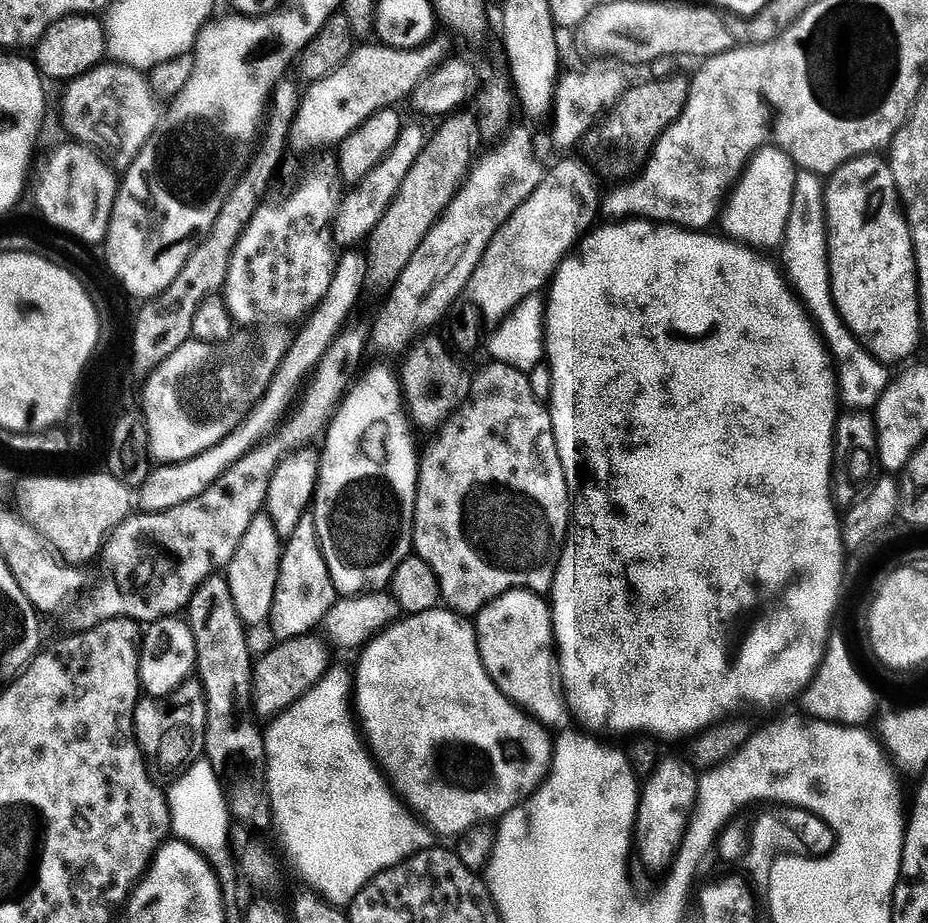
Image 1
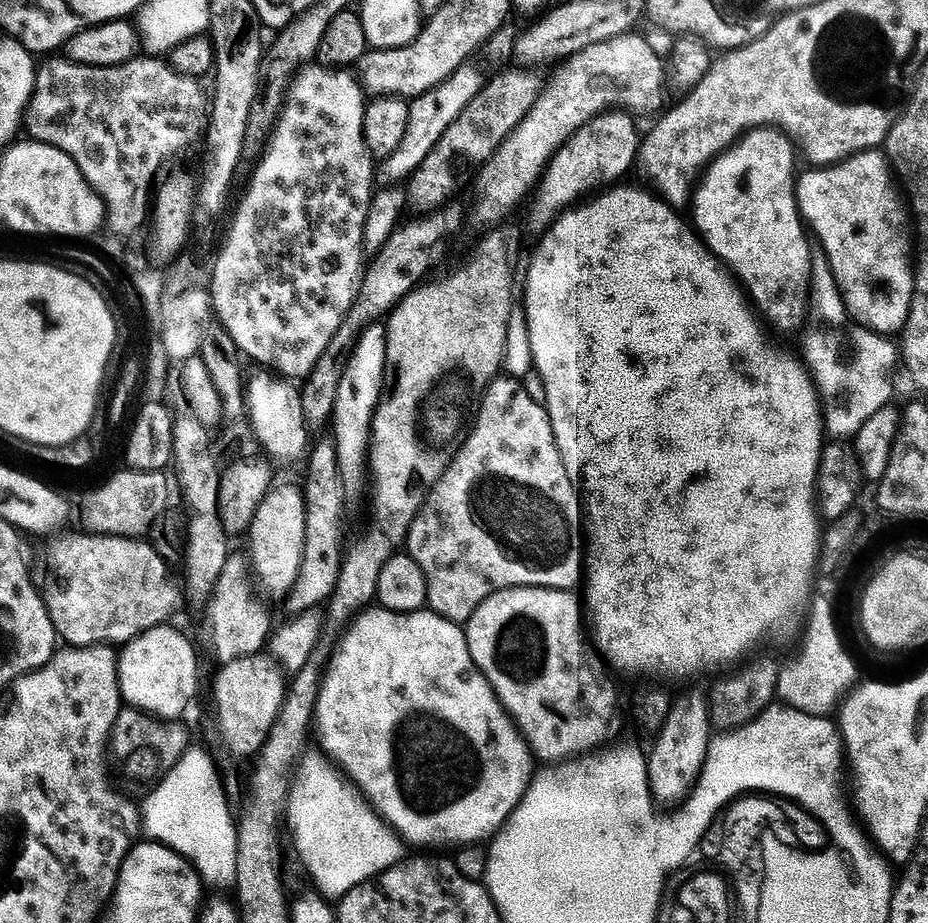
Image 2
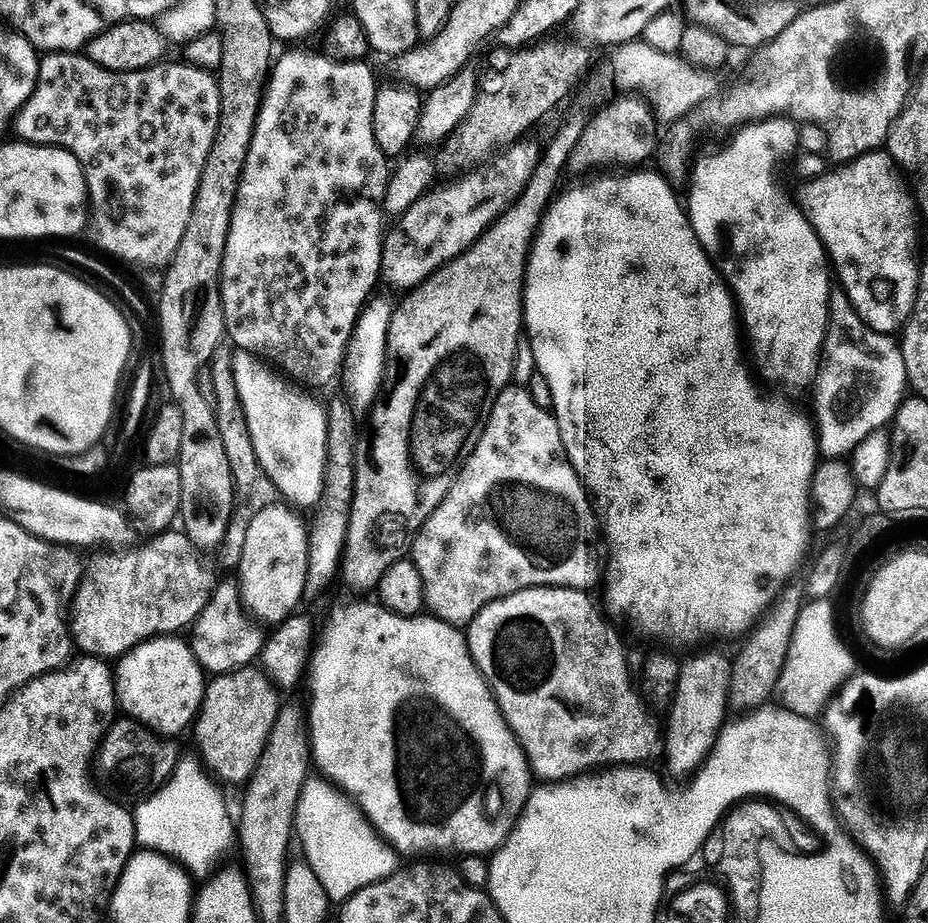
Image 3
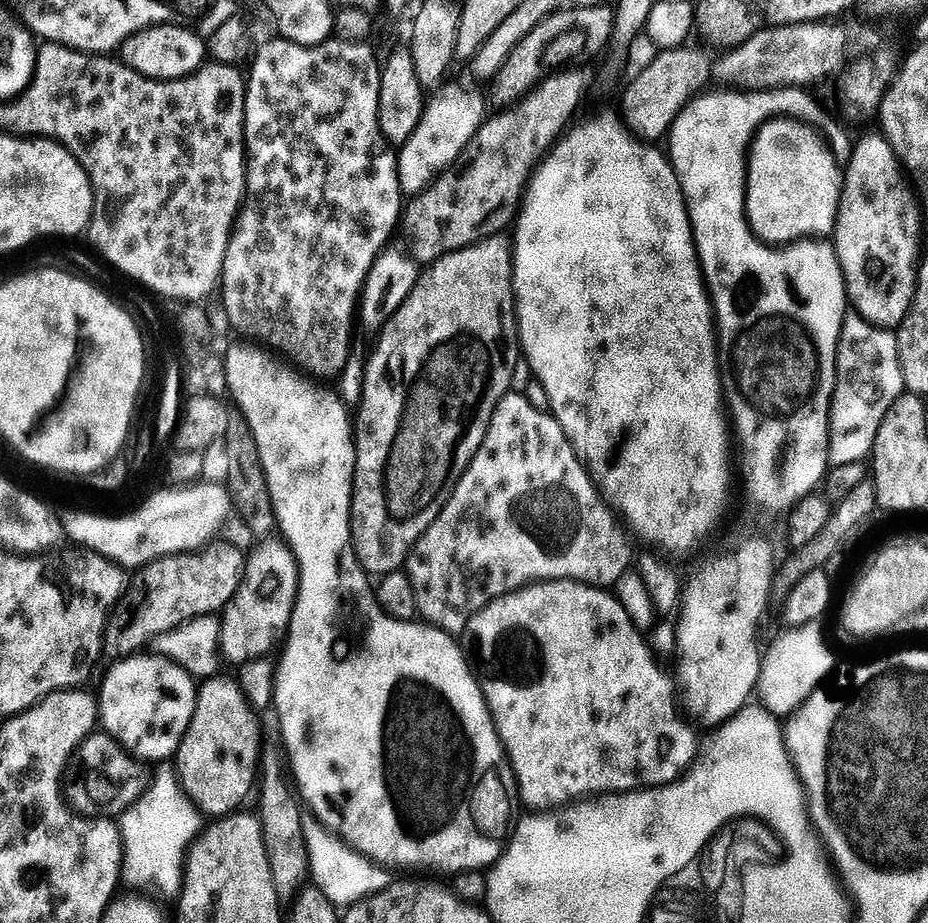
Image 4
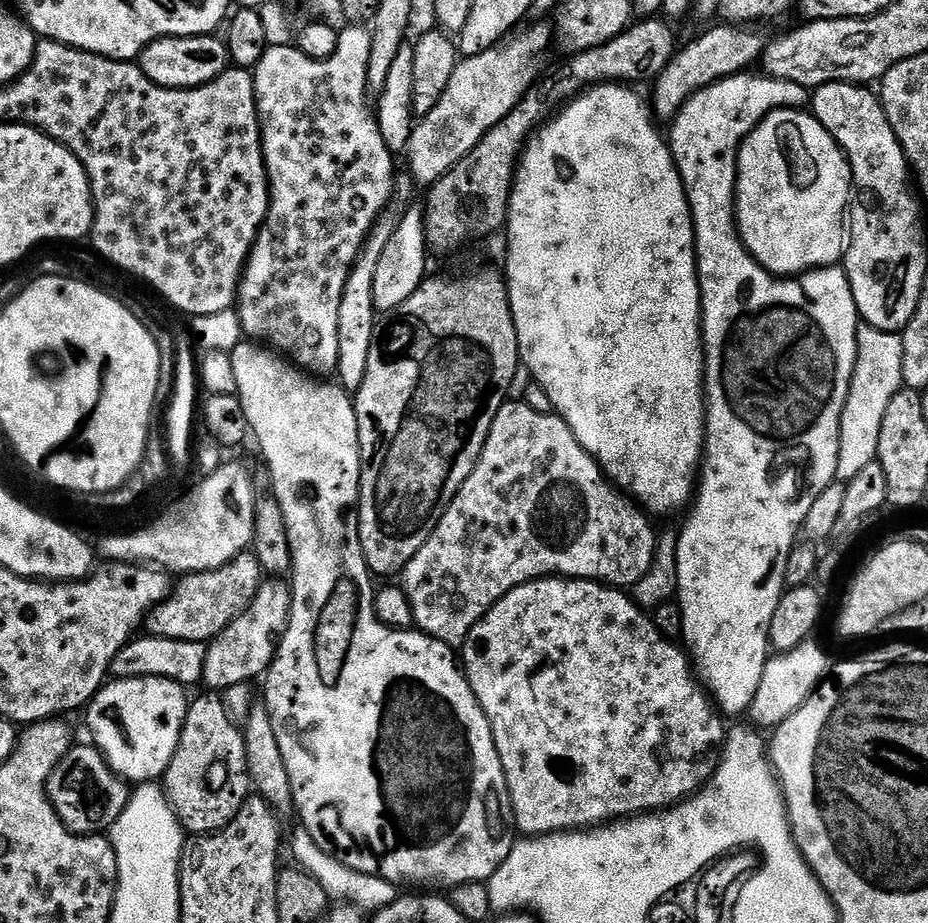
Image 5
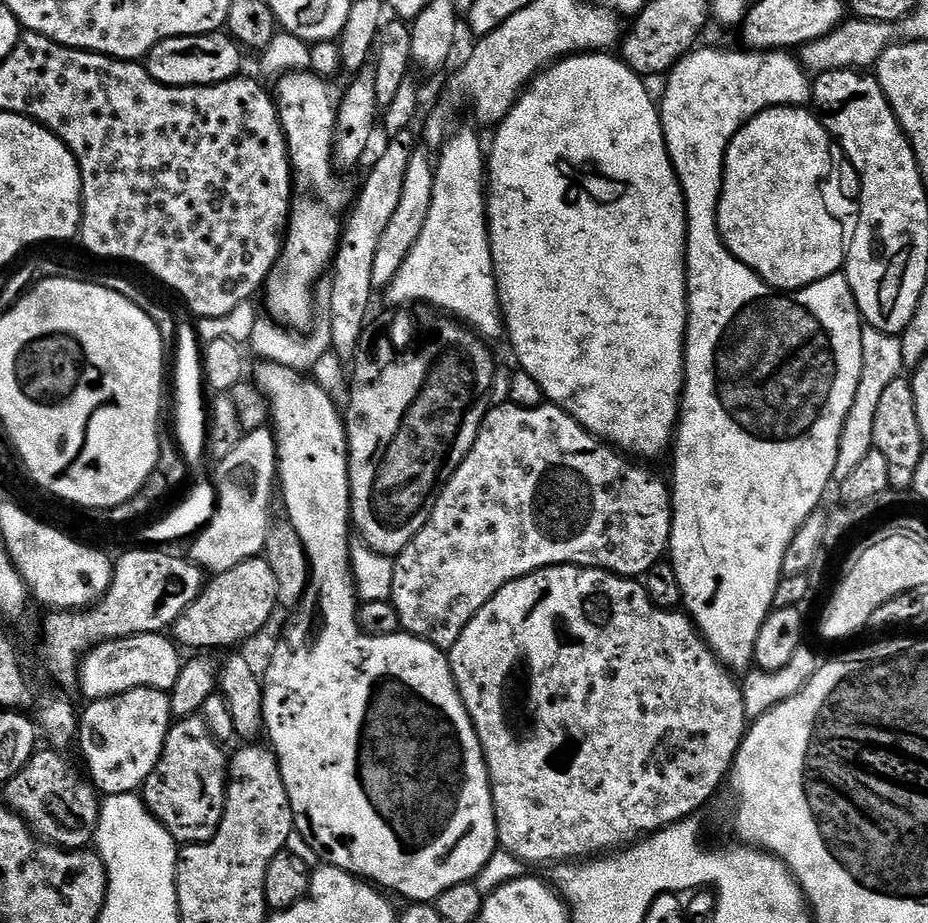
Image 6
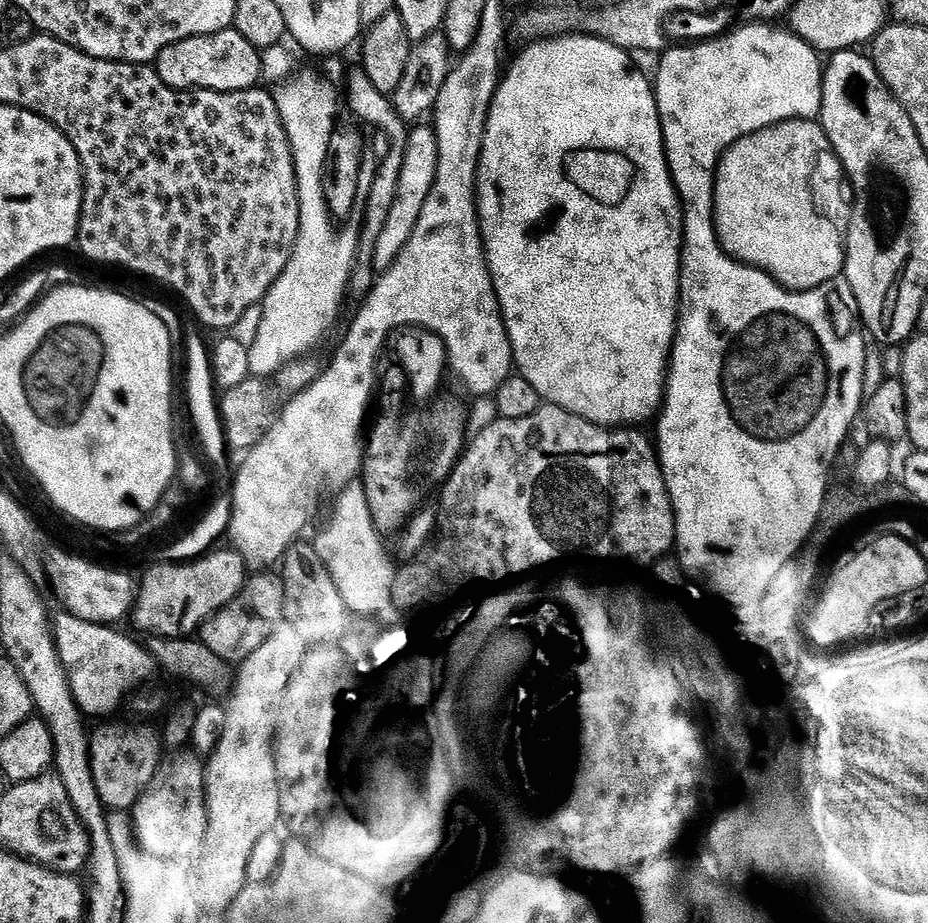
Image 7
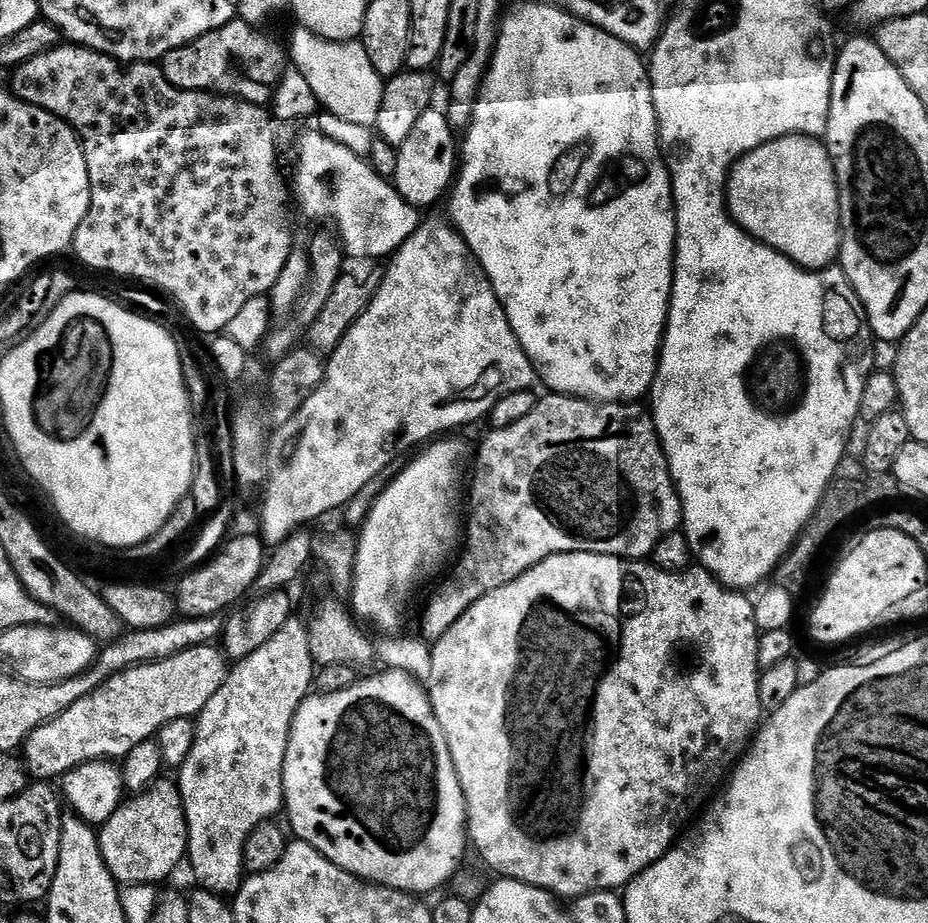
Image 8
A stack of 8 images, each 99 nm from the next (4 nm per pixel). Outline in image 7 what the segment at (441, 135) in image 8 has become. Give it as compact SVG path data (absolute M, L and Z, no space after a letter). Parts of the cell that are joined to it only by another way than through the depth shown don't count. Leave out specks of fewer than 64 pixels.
M415 125L408 133L406 150L402 160L402 168L399 172L398 182L393 198L392 206L388 212L384 228L377 240L372 245L374 251L373 267L384 271L396 260L396 256L404 248L409 240L410 234L421 217L422 208L425 206L426 198L429 196L430 186L434 182L434 174L437 172L437 136L435 129L431 126Z

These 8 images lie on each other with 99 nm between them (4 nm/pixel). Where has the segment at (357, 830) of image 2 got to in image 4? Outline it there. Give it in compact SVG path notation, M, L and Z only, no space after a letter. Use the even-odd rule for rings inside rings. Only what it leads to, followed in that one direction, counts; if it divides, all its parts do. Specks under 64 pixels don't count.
M304 820L304 842L308 847L308 867L315 887L335 906L351 906L368 896L386 890L390 883L389 873L381 865L360 855L355 848L325 828L319 820ZM388 875L388 876L387 876ZM316 879L316 880L314 880Z

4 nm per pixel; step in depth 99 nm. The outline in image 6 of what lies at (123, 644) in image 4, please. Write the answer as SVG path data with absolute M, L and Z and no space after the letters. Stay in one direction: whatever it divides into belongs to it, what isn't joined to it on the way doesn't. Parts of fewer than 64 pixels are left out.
M241 560L230 570L213 575L194 598L192 604L176 619L174 640L177 645L188 648L222 648L234 644L243 636L260 632L273 619L278 605L272 599L272 592L278 594L278 581L267 560Z

